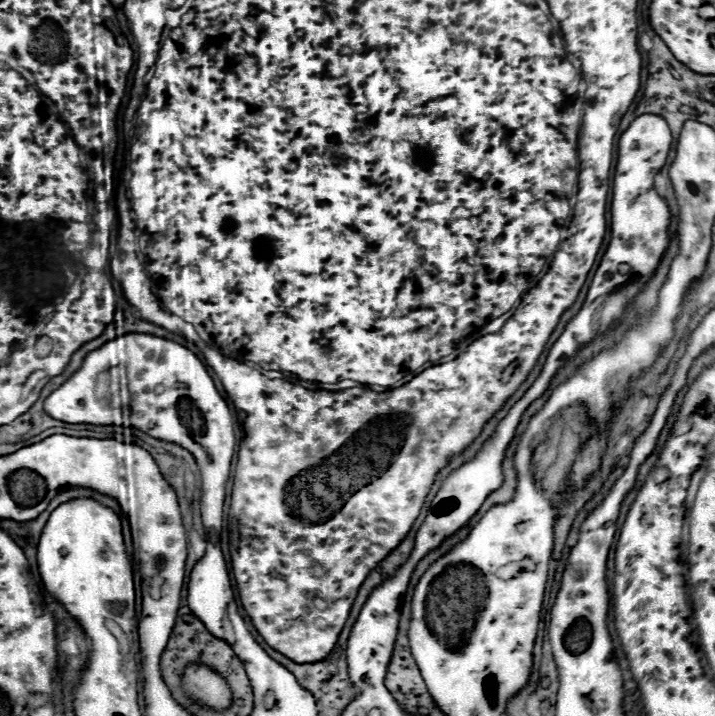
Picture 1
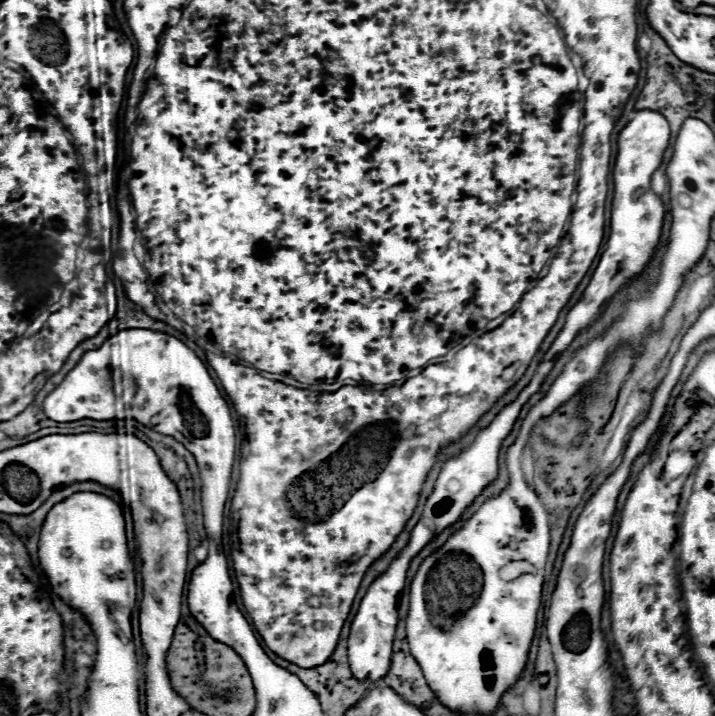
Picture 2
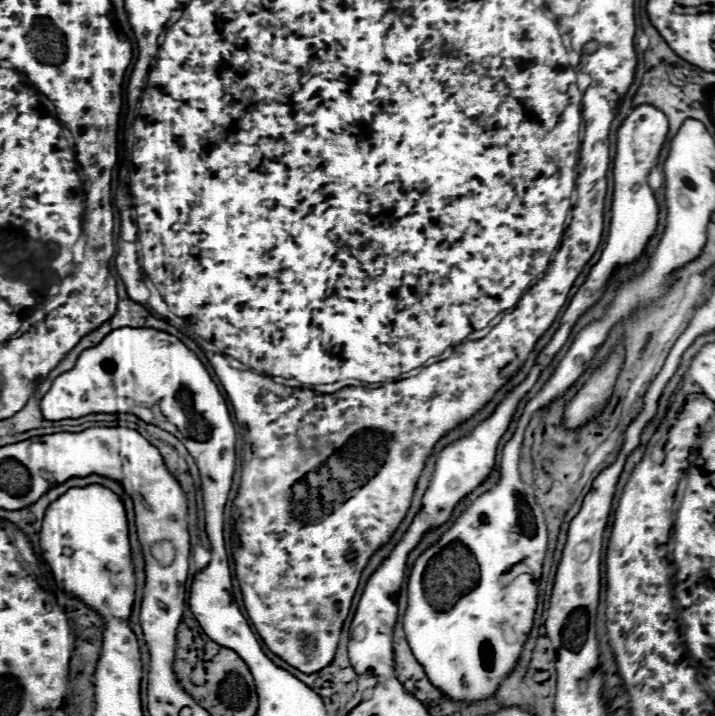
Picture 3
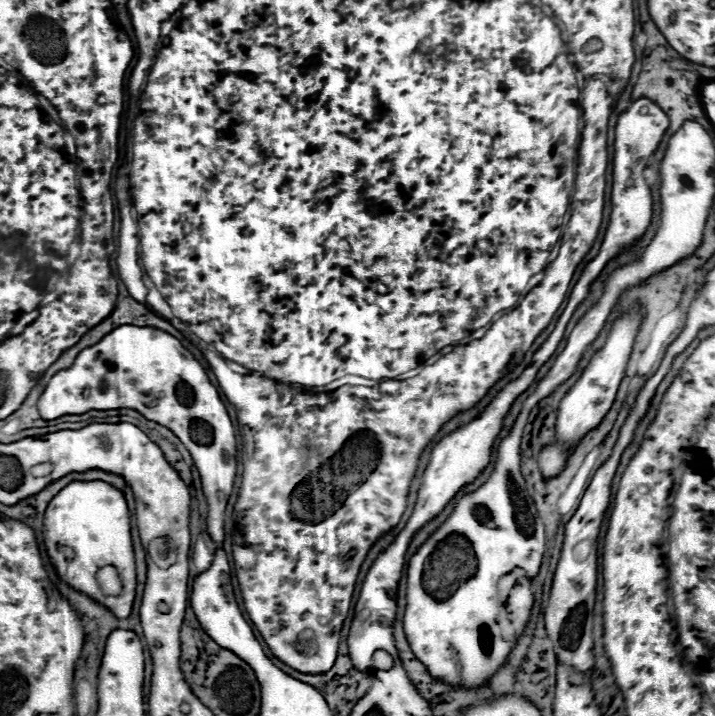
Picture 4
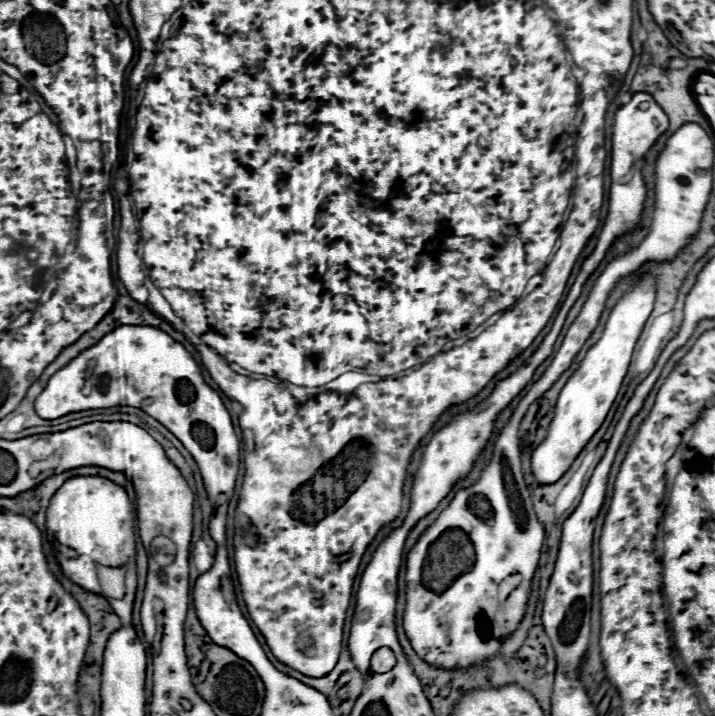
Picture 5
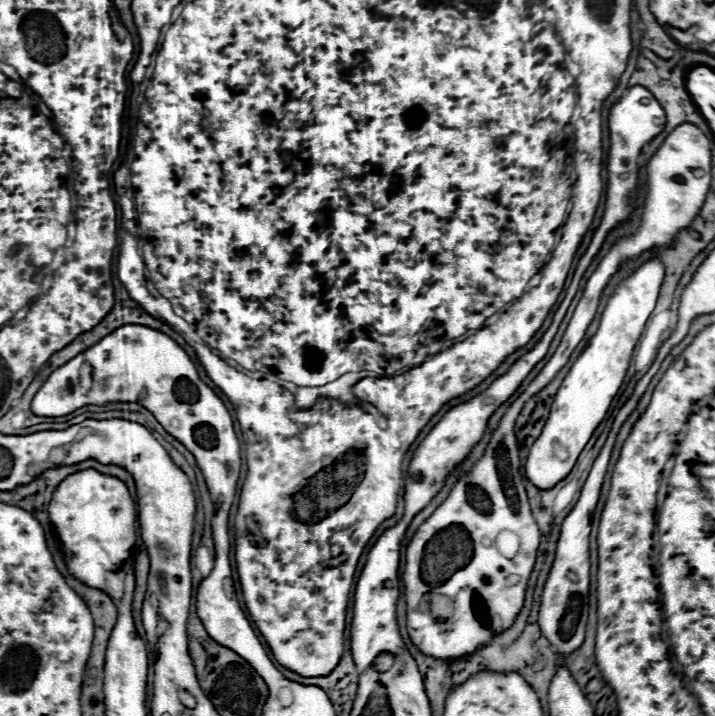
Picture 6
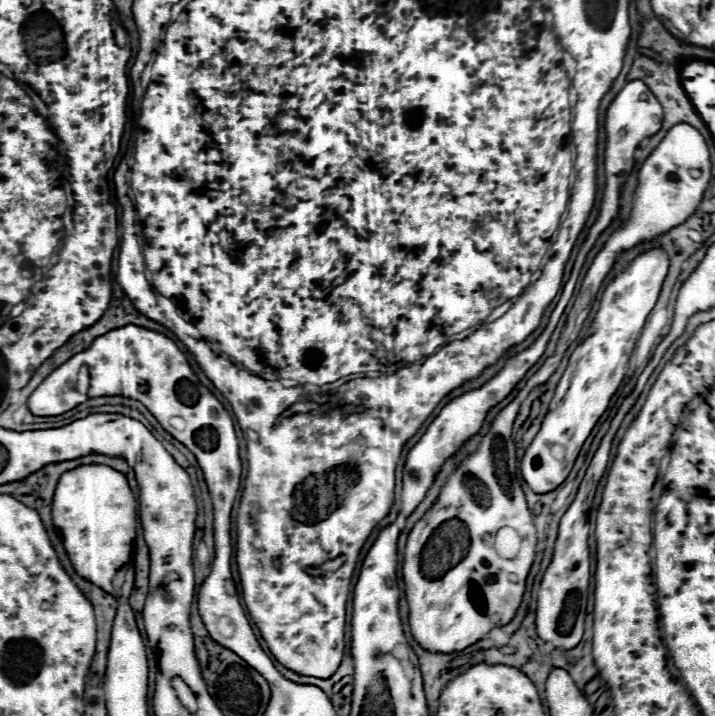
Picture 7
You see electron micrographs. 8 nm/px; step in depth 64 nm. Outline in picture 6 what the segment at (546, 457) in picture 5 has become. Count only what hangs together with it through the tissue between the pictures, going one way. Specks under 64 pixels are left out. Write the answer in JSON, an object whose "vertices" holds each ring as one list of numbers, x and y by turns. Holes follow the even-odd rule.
{"vertices":[[650,258,642,262,634,270,634,274,620,280,620,284,608,296,596,334,590,338,586,348,580,352,570,372,562,380,562,386,554,397,554,404,544,424,544,432,534,442,526,458,526,478,538,490,550,490,564,476,570,474,578,454,582,452,582,446,586,446,596,426,604,420,610,402,620,390,622,380,626,376,630,364,630,352,634,350,644,330,646,318,652,314,656,306,662,278,664,278,664,264,658,258]]}

